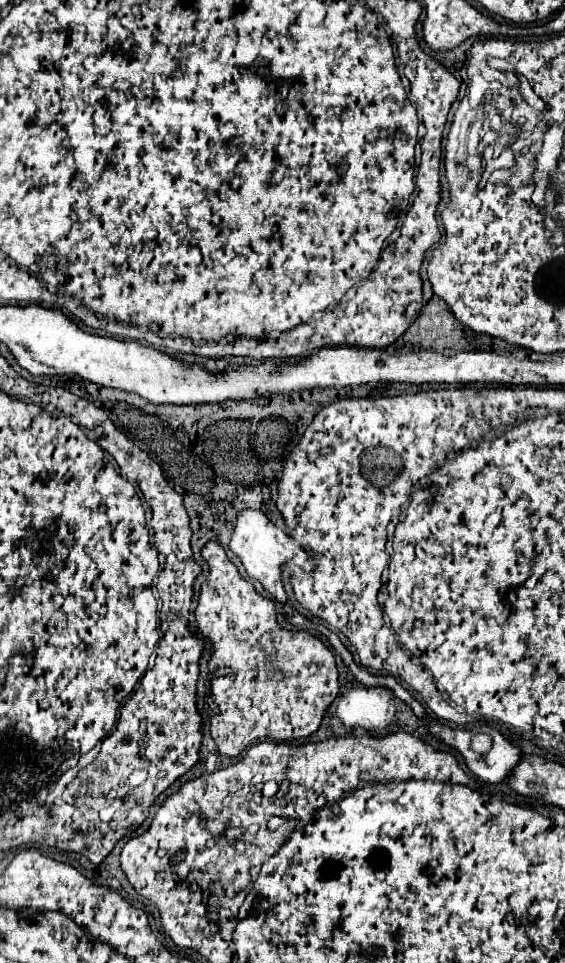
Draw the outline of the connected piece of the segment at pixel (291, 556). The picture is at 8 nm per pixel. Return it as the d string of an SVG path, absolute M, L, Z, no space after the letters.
M243 510L237 518L237 526L233 530L233 538L229 542L229 548L231 552L235 552L247 574L255 580L259 580L263 584L263 588L275 598L279 600L283 606L285 606L285 616L287 616L287 622L291 622L293 626L301 628L303 626L303 616L291 606L287 594L285 594L285 588L283 588L283 580L281 580L281 566L287 564L289 560L307 560L307 552L291 538L287 536L283 530L279 530L269 518L263 516L263 512L257 512L257 510Z

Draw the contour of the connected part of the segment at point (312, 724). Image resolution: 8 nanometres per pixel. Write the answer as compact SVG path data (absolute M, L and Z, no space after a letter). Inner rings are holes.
M217 538L203 546L201 556L209 564L209 576L201 586L195 610L197 634L212 645L209 670L231 669L231 674L211 680L211 696L217 708L211 710L209 722L219 754L237 758L259 740L287 742L317 732L329 704L339 694L333 652L309 632L289 634L280 628L273 600L261 596L251 582L241 578Z

